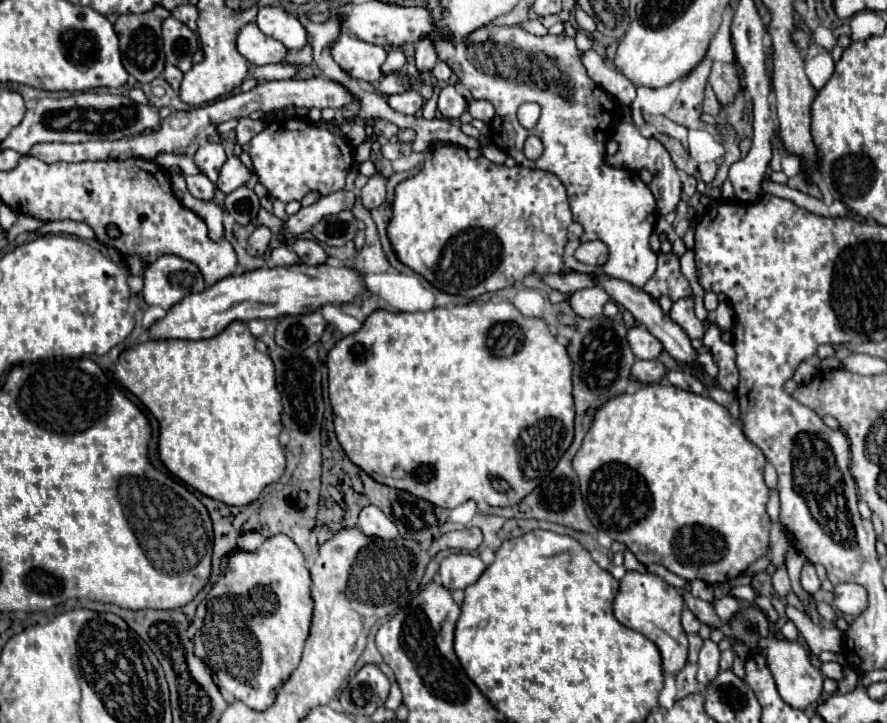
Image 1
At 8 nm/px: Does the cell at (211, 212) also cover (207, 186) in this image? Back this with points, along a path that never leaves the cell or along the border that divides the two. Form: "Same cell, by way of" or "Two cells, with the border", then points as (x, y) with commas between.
Two cells, with the border (181, 179), (185, 181), (185, 185), (187, 185), (190, 194), (192, 194), (194, 198), (199, 198), (200, 200), (214, 200)

